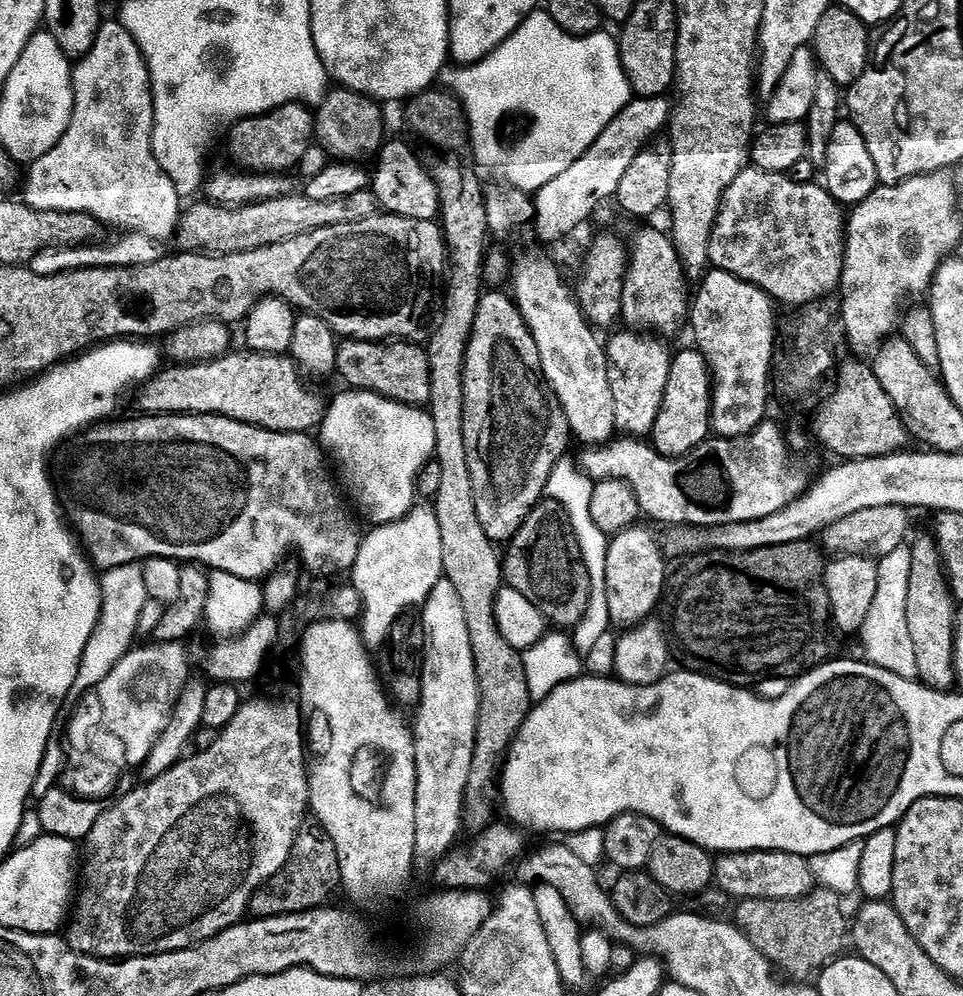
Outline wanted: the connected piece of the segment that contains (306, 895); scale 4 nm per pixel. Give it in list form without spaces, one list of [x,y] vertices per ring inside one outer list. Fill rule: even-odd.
[[[301,830],[296,835],[290,858],[286,866],[274,878],[270,878],[257,888],[252,896],[250,912],[257,920],[274,918],[275,916],[289,916],[295,912],[313,912],[316,908],[323,908],[335,894],[336,888],[341,887],[340,859],[336,853],[334,842],[323,835]]]

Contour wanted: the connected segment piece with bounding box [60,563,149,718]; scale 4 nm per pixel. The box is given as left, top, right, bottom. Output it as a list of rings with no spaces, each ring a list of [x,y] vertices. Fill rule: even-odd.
[[[139,563],[107,569],[99,577],[100,582],[100,620],[94,634],[80,658],[78,678],[60,704],[60,716],[71,717],[77,711],[80,700],[95,690],[106,678],[117,662],[134,648],[132,639],[140,632],[142,606],[149,600],[145,569]]]

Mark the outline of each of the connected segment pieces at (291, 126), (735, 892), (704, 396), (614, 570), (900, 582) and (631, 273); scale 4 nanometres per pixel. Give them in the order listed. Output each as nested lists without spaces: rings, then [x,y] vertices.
[[[299,102],[294,104],[283,104],[281,108],[276,108],[273,112],[263,112],[261,116],[250,116],[247,120],[237,120],[235,124],[231,125],[230,133],[232,137],[229,138],[228,144],[232,147],[232,156],[241,164],[241,169],[247,170],[252,174],[284,174],[287,173],[287,168],[297,167],[298,162],[303,161],[304,155],[307,154],[309,148],[313,147],[314,137],[316,135],[316,117],[311,107],[305,106]]]
[[[729,852],[714,864],[714,884],[741,900],[793,900],[814,891],[814,869],[809,857],[789,852]]]
[[[690,348],[671,359],[668,384],[666,384],[659,414],[650,431],[650,442],[661,456],[684,456],[709,437],[711,426],[712,376],[710,367],[697,349]]]
[[[641,526],[627,528],[611,537],[606,558],[606,590],[609,618],[620,630],[631,630],[647,621],[664,596],[664,583],[669,583],[670,572],[664,565],[664,552],[652,532]]]
[[[909,543],[895,547],[890,554],[881,557],[877,563],[878,588],[874,602],[861,626],[860,637],[864,646],[865,659],[878,665],[878,658],[882,656],[896,656],[896,648],[914,648],[908,630],[907,620],[907,588],[909,585],[912,550]]]
[[[644,228],[636,236],[636,241],[630,244],[630,259],[628,261],[628,276],[624,279],[622,295],[624,304],[628,308],[636,308],[636,316],[644,324],[649,324],[656,332],[661,332],[664,336],[672,336],[680,327],[684,320],[690,316],[690,288],[684,281],[684,264],[680,261],[682,255],[677,241],[673,239],[667,231],[659,232],[656,228]]]

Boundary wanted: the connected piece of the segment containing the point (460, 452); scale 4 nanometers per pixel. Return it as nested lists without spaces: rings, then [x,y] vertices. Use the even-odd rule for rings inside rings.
[[[446,292],[444,309],[440,312],[440,321],[436,324],[436,333],[432,341],[426,344],[428,361],[430,362],[430,415],[436,431],[435,463],[440,463],[440,489],[436,492],[434,511],[438,518],[438,526],[442,530],[442,554],[444,555],[444,576],[458,590],[458,598],[462,602],[462,614],[466,616],[466,628],[470,630],[470,650],[474,650],[474,670],[480,687],[480,713],[476,727],[476,745],[474,746],[474,762],[470,766],[470,778],[464,791],[464,811],[467,819],[488,822],[492,816],[492,796],[498,792],[498,773],[502,761],[512,746],[513,740],[524,719],[528,717],[534,701],[527,688],[524,657],[517,649],[502,638],[500,627],[496,621],[496,596],[505,583],[501,553],[496,553],[497,545],[482,530],[482,522],[476,509],[476,495],[472,489],[472,471],[468,465],[468,451],[464,441],[464,359],[468,349],[468,339],[474,330],[474,318],[478,314],[482,292]]]

